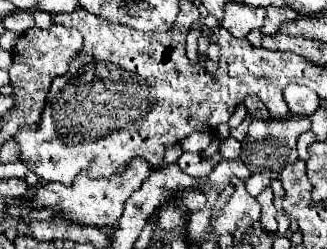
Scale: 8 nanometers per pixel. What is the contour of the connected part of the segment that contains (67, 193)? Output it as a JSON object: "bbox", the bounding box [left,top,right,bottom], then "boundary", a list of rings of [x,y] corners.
{"bbox":[32,158,152,228],"boundary":[[[134,158],[126,164],[124,172],[108,176],[110,188],[88,188],[88,182],[92,178],[88,176],[88,172],[82,172],[76,176],[72,186],[68,186],[68,188],[62,188],[64,184],[58,184],[58,188],[38,188],[36,194],[32,196],[32,202],[38,210],[50,208],[50,206],[58,208],[58,212],[54,216],[62,218],[66,222],[76,222],[80,226],[92,226],[92,228],[108,228],[118,222],[126,200],[132,196],[132,192],[136,192],[142,186],[142,182],[150,176],[150,172],[152,172],[152,166],[146,160]]]}

